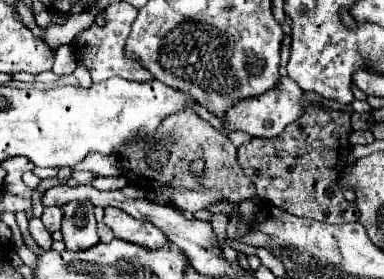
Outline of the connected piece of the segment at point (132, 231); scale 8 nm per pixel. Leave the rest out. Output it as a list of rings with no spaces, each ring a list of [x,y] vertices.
[[[105,208],[105,224],[113,230],[117,238],[145,248],[161,248],[169,244],[169,238],[151,222],[135,220],[119,208]]]

